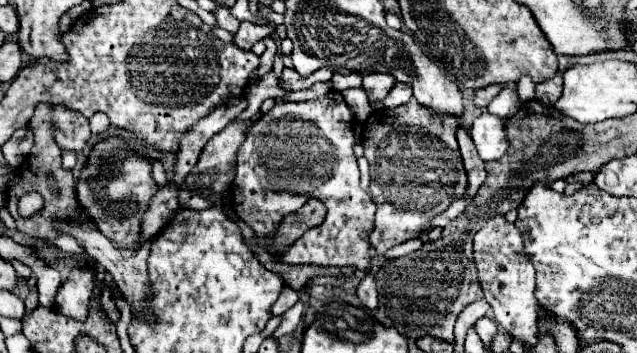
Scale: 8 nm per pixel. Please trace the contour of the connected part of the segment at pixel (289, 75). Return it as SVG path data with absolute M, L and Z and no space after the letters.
M284 68L278 86L280 86L282 90L288 90L288 92L290 92L290 90L304 90L304 88L310 88L314 82L326 82L328 76L322 76L322 72L326 72L326 70L316 70L314 74L310 74L308 78L304 78L304 76L296 74L296 70Z

